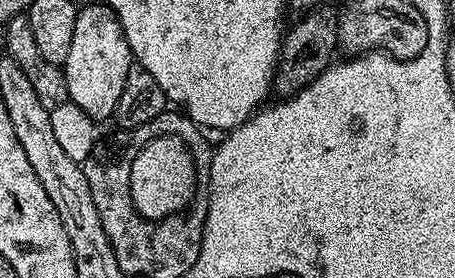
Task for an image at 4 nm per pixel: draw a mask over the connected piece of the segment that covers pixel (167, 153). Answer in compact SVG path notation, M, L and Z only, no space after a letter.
M156 136L135 154L129 169L129 191L139 214L150 221L184 212L195 196L196 169L193 156L176 136Z

